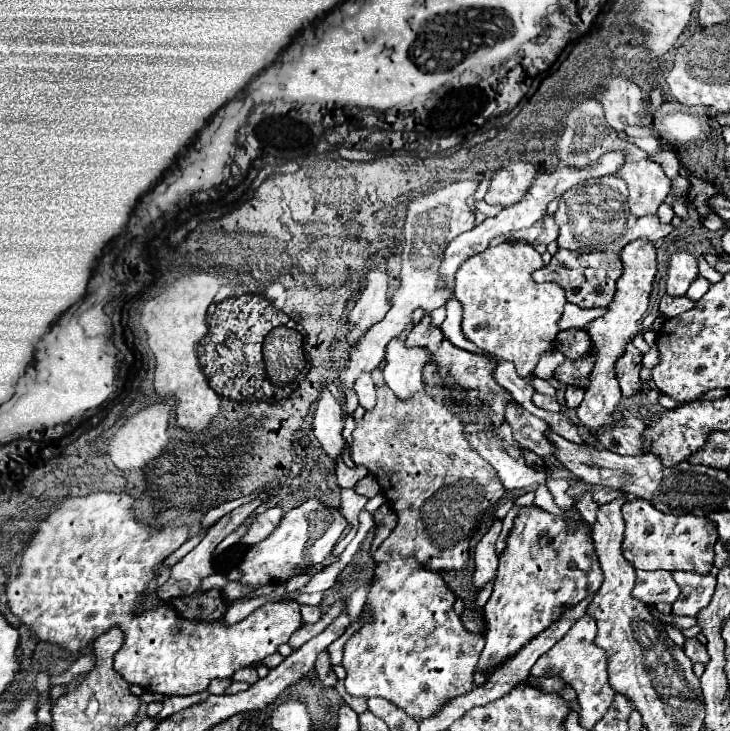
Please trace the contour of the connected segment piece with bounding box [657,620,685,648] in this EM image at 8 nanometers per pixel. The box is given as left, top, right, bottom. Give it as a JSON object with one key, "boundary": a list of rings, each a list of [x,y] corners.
{"boundary":[[[658,620],[657,623],[661,624],[661,626],[665,628],[665,631],[668,632],[667,635],[669,636],[669,638],[671,638],[671,640],[673,640],[673,642],[675,642],[679,647],[683,648],[685,637],[683,636],[681,630],[675,628],[674,626],[668,623],[664,623]]]}

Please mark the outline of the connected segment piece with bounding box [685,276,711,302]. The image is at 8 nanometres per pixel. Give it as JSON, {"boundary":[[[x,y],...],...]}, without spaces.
{"boundary":[[[699,276],[699,278],[689,286],[689,290],[687,290],[687,296],[685,296],[685,298],[693,300],[693,302],[695,302],[695,300],[701,300],[701,296],[709,290],[709,286],[711,286],[711,284],[709,284],[705,278],[701,278],[701,276]]]}

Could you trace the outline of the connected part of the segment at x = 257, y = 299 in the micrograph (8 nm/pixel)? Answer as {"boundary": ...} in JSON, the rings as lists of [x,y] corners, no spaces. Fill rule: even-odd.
{"boundary":[[[243,294],[239,298],[227,298],[211,304],[207,314],[209,332],[197,348],[199,364],[211,388],[217,394],[221,392],[237,402],[255,400],[255,384],[265,378],[265,366],[261,358],[263,336],[267,336],[267,332],[271,332],[275,326],[287,324],[287,320],[289,316],[277,310],[261,294]]]}

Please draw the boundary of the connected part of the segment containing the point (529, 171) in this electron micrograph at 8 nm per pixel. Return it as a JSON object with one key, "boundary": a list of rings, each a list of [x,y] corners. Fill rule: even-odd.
{"boundary":[[[509,162],[507,166],[495,170],[491,186],[485,194],[485,202],[501,206],[511,206],[519,202],[519,198],[523,198],[523,194],[527,192],[527,186],[531,186],[535,174],[537,168],[529,162]]]}

